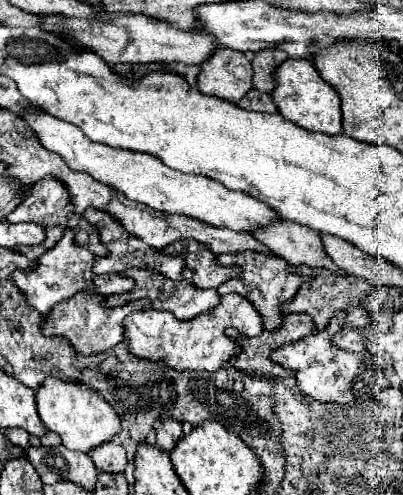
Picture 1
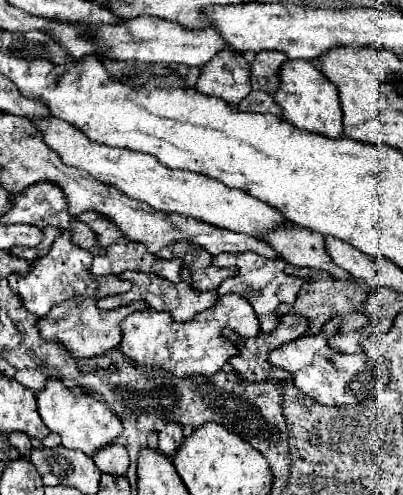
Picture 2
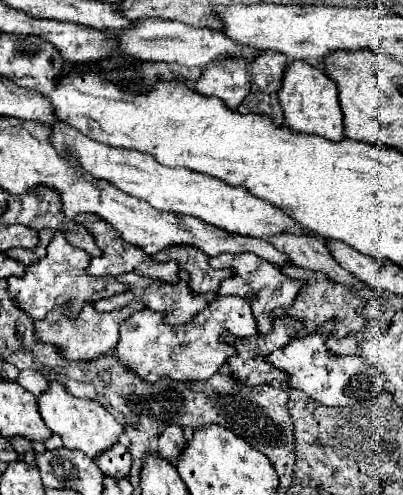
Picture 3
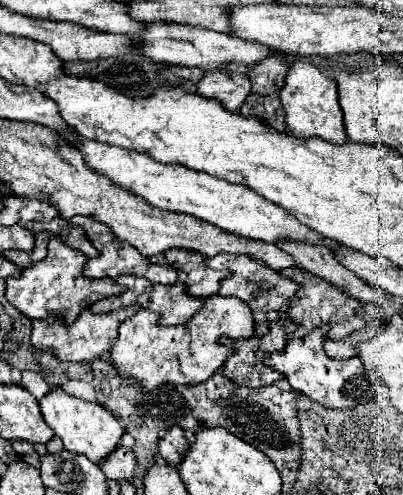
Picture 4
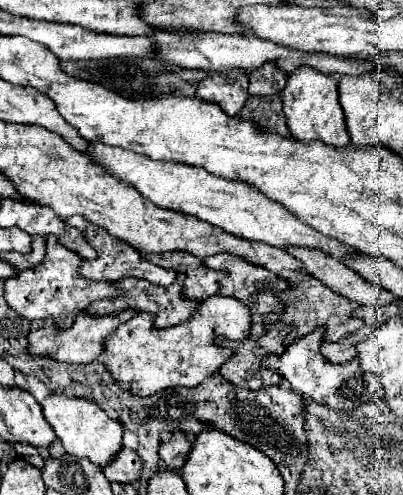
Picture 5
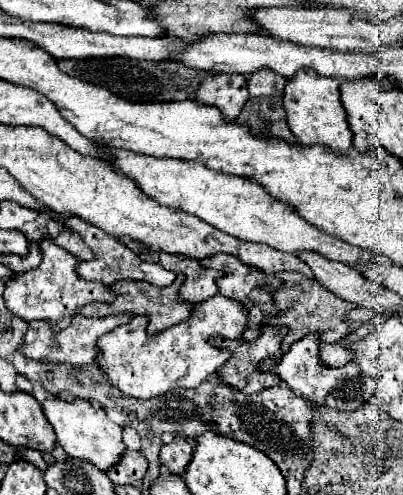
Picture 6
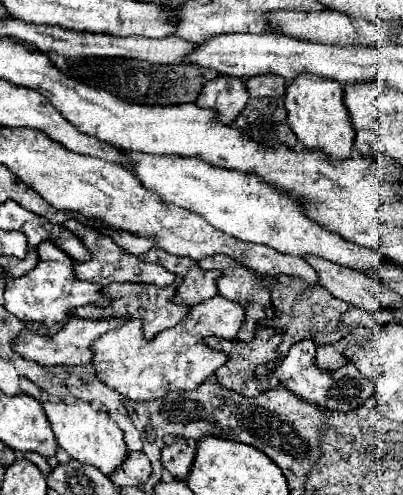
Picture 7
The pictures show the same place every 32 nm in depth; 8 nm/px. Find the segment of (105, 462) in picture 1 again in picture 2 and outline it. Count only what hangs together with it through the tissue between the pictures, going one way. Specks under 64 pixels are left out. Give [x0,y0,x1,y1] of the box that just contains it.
[94,442,130,476]

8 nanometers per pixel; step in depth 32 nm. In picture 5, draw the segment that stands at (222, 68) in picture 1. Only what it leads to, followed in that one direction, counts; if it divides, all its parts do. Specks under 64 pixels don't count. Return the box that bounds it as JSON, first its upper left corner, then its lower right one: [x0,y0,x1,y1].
[196,72,248,116]

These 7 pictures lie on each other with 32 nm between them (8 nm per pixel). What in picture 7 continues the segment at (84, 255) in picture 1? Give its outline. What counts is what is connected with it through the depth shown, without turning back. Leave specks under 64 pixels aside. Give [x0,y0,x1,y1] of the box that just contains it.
[4,244,104,332]

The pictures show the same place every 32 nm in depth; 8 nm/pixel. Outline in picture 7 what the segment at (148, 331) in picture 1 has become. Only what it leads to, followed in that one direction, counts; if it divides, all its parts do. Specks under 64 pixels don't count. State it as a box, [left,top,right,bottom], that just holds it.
[92,296,244,402]

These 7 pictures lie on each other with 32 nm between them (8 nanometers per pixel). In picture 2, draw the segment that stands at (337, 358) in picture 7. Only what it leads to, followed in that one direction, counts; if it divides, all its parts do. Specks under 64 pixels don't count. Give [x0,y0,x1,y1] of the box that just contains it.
[328,330,362,354]

